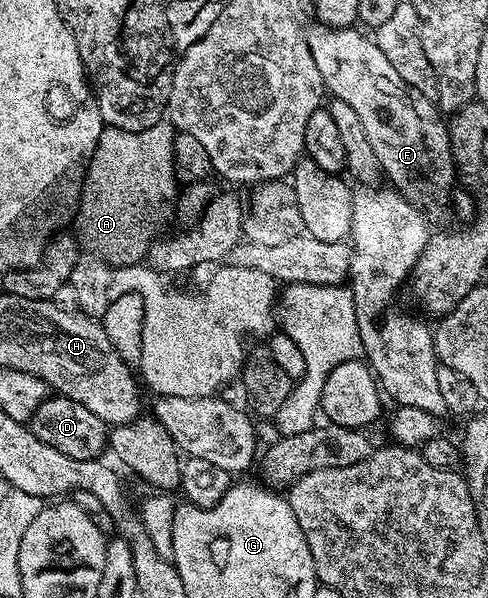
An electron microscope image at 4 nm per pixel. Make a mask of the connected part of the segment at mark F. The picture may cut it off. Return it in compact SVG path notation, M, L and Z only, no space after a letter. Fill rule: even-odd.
M315 23L307 27L308 50L312 50L312 58L316 62L316 70L320 70L322 87L333 99L348 102L352 110L356 110L360 123L364 125L364 134L368 138L368 146L372 146L372 154L376 154L378 166L383 177L386 176L394 191L421 208L427 214L446 212L450 206L450 196L456 187L454 159L450 149L450 130L443 113L431 97L420 90L408 86L400 74L388 62L384 50L380 50L377 39L366 36L365 31L357 27L328 28L324 24Z

